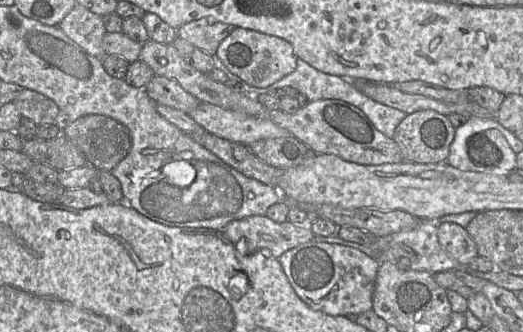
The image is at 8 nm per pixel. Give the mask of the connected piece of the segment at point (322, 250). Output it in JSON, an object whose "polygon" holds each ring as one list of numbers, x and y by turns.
{"polygon":[[315,238,284,252,278,260,296,294,313,310,331,316,357,316,372,309,380,263,364,252]]}

